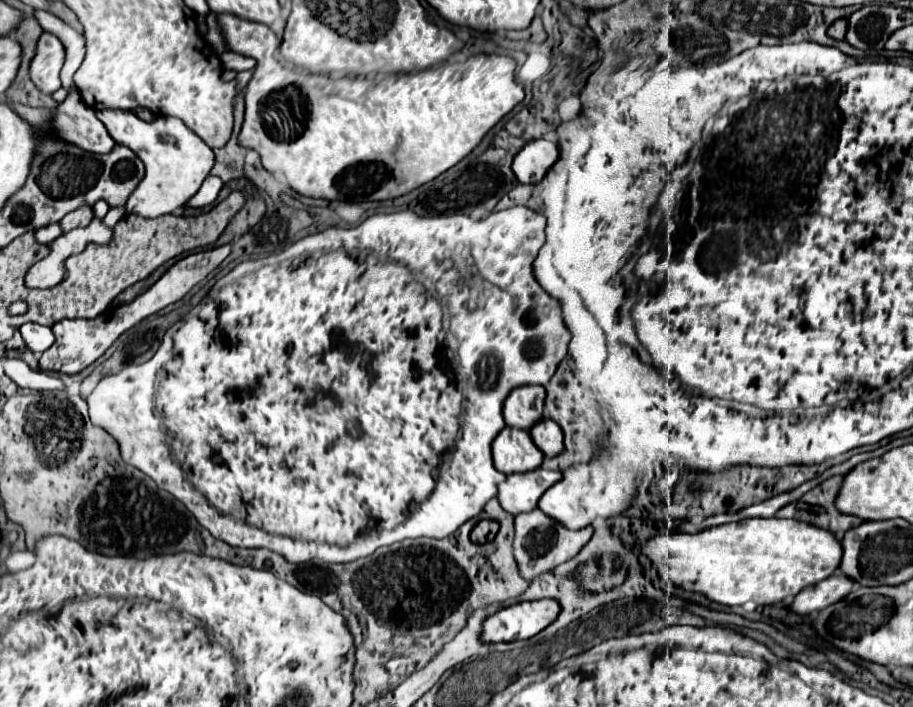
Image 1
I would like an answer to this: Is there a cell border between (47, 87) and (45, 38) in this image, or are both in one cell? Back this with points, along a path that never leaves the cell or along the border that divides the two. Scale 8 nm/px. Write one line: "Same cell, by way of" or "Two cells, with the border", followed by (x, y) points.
Same cell, by way of (50, 79), (55, 46)

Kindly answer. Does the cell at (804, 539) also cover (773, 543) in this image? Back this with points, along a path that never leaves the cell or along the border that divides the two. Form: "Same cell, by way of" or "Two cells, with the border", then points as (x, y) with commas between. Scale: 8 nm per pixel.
Same cell, by way of (789, 545)

